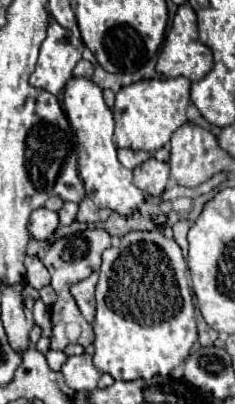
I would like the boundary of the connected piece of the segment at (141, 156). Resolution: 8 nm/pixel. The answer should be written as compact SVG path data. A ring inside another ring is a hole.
M119 149L119 161L127 167L127 169L135 169L141 163L145 163L151 155L147 151L131 151L131 149Z

